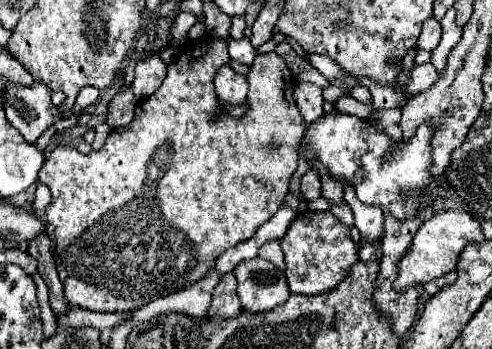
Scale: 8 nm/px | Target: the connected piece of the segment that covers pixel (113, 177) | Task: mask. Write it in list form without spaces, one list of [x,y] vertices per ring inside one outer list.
[[[204,37],[198,41],[188,39],[182,45],[182,49],[178,51],[176,59],[168,65],[168,75],[166,75],[164,83],[160,85],[160,89],[136,105],[136,117],[132,119],[132,123],[128,127],[114,129],[108,135],[108,139],[100,151],[80,155],[72,147],[56,147],[48,155],[46,163],[42,165],[42,169],[38,173],[38,179],[44,185],[48,185],[50,193],[52,193],[52,201],[46,207],[46,223],[54,227],[56,269],[60,275],[60,283],[64,287],[64,299],[68,301],[68,305],[78,305],[78,307],[90,309],[90,311],[134,311],[136,307],[142,307],[158,297],[186,289],[186,287],[198,283],[200,279],[204,279],[214,269],[214,263],[220,257],[220,253],[250,239],[254,235],[256,227],[262,225],[264,221],[268,221],[280,209],[282,199],[288,193],[288,181],[292,177],[292,173],[296,171],[296,161],[298,161],[296,145],[300,143],[300,139],[306,131],[306,121],[300,115],[300,109],[294,101],[296,77],[288,69],[286,61],[282,57],[278,57],[274,51],[258,55],[246,75],[248,85],[250,85],[248,111],[242,117],[234,117],[218,103],[216,91],[214,91],[214,77],[216,77],[218,69],[226,63],[228,63],[226,39],[220,39],[220,37]]]

